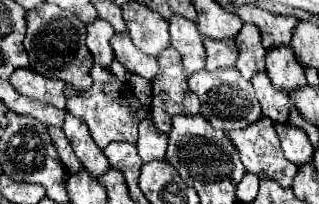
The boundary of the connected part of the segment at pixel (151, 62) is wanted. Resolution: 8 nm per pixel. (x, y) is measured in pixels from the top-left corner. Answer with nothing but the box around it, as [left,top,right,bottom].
[111,31,157,79]

